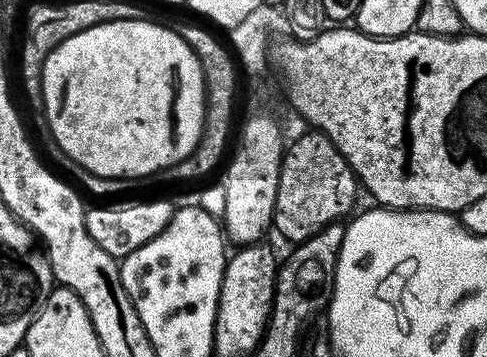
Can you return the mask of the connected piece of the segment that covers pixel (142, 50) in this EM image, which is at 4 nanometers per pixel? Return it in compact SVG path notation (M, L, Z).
M152 19L124 20L107 22L94 28L83 30L67 38L41 65L41 93L45 103L43 115L49 123L49 132L53 140L74 160L77 168L85 168L91 174L106 178L134 178L149 176L152 172L161 172L164 168L172 169L183 160L188 160L197 150L202 135L207 127L205 122L205 75L196 54L187 46L187 42L176 30L164 28L161 24L152 24Z

